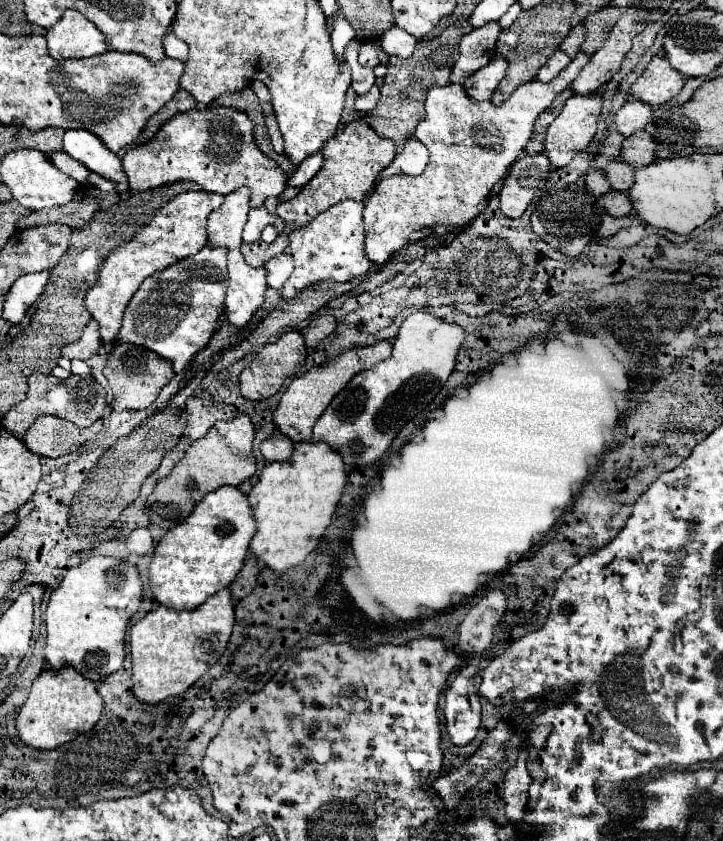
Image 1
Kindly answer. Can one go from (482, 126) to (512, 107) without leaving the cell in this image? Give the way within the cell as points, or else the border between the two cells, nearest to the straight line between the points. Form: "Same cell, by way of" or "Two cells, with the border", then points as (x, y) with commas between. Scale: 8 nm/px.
Same cell, by way of (494, 116)

